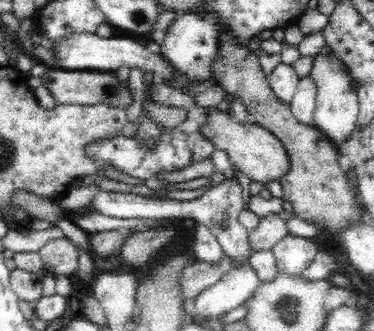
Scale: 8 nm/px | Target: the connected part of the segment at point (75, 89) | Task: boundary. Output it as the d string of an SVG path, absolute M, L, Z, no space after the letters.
M49 69L41 78L41 83L53 96L57 105L106 104L122 106L131 104L128 86L121 86L112 72L63 72Z

